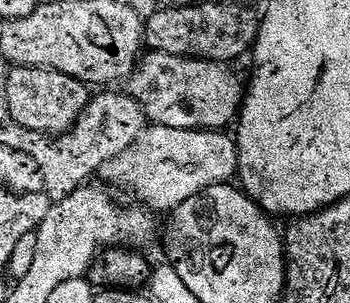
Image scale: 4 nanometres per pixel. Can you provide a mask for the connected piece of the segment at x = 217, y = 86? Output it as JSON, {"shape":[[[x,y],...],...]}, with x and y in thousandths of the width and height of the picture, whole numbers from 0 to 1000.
{"shape":[[[426,168],[380,228],[363,264],[363,310],[409,360],[429,409],[537,432],[626,432],[654,416],[686,383],[689,343],[700,333],[703,277],[671,238],[637,208],[597,208],[586,195],[489,188],[489,175]]]}

